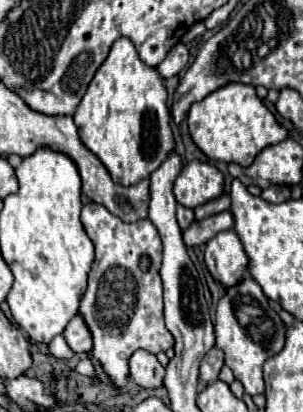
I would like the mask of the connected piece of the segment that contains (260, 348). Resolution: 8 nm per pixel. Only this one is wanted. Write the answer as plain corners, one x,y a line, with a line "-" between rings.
245,274
243,282
229,288
219,300
215,316
215,346
225,352
225,364
233,370
249,396
263,394
263,362
283,350
285,346
285,324
279,314
269,306
267,296
251,274

